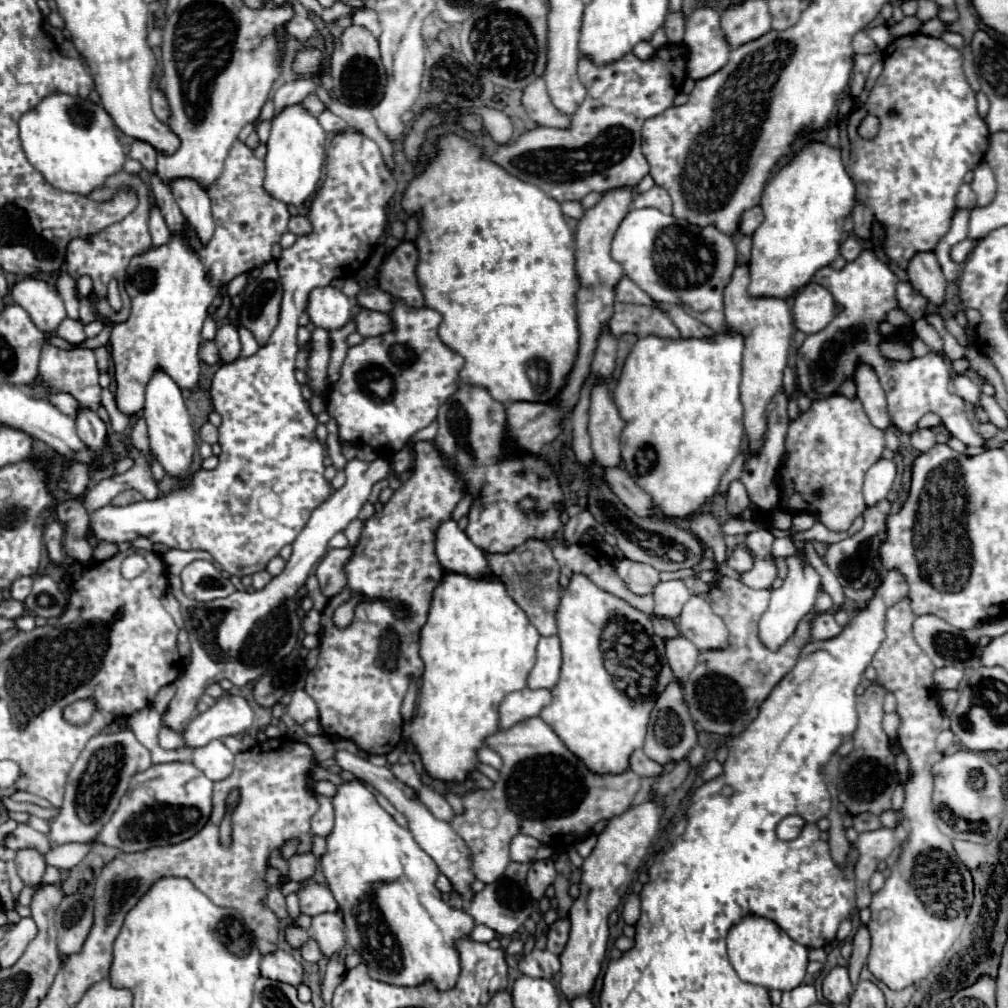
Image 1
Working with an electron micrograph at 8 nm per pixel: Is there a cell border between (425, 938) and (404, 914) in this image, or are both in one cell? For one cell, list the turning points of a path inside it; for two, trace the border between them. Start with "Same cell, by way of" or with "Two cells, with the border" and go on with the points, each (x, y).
Same cell, by way of (413, 924)

